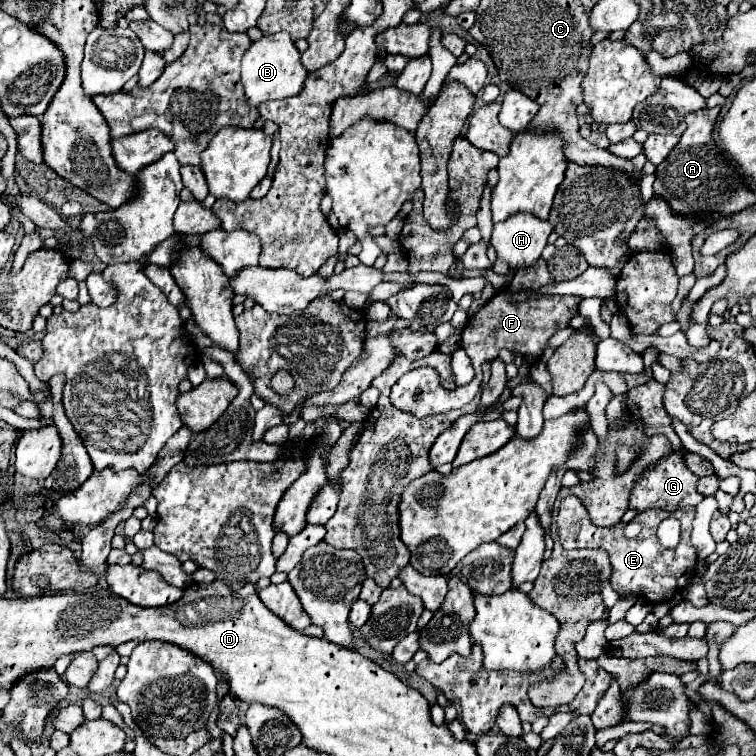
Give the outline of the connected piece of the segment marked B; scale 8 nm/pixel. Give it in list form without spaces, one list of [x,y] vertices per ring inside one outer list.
[[[280,31],[274,35],[264,35],[260,41],[252,43],[242,59],[242,85],[246,91],[246,101],[254,107],[272,99],[286,99],[298,95],[308,77],[308,71],[300,63],[300,51],[288,33]]]

